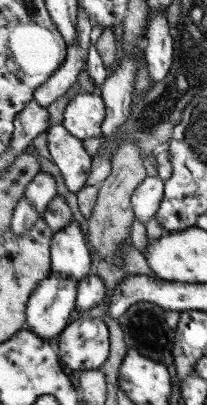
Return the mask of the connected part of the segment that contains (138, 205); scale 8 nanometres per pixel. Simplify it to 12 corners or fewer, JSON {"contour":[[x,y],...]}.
{"contour":[[146,176],[134,190],[131,206],[135,219],[155,217],[164,182]]}

